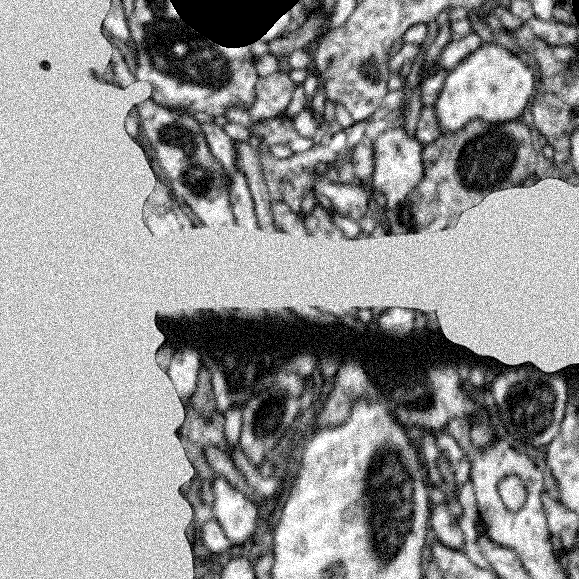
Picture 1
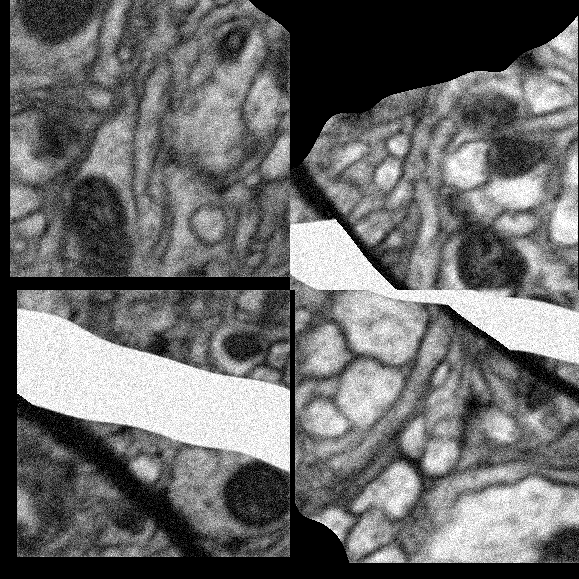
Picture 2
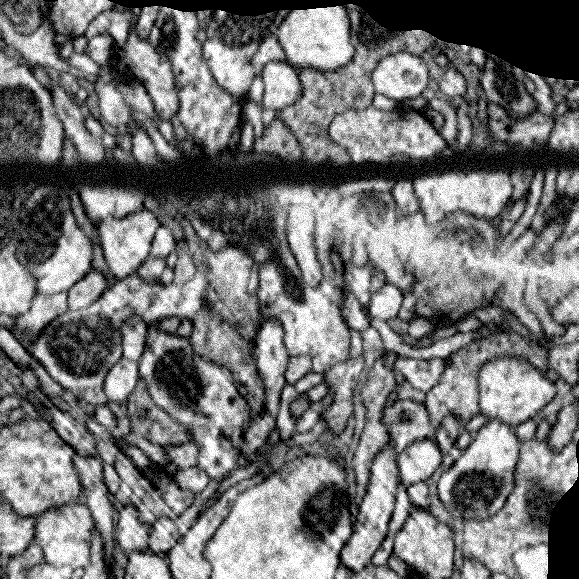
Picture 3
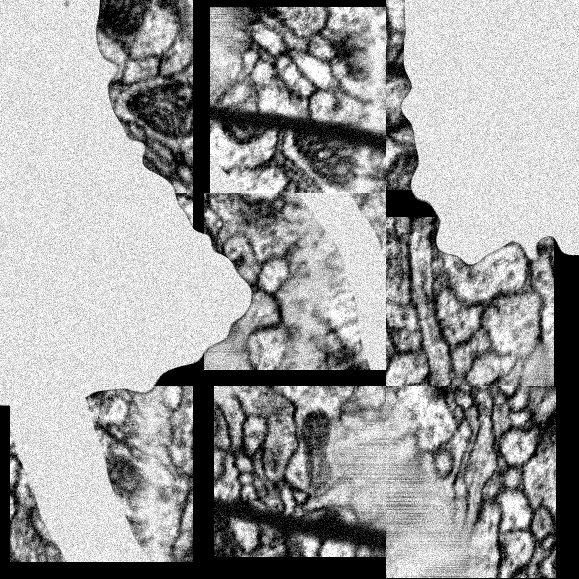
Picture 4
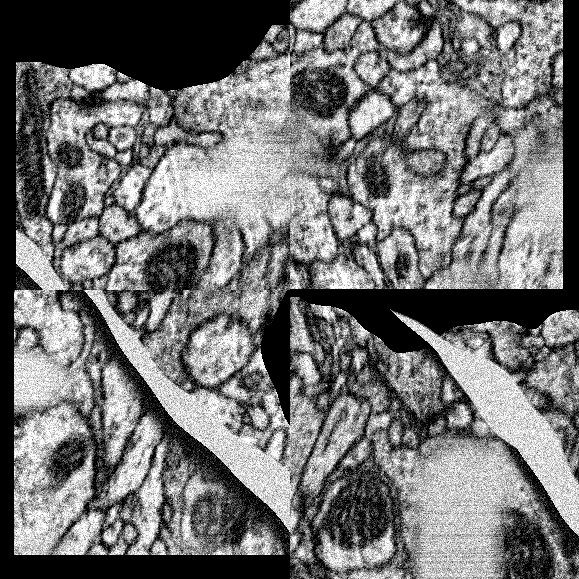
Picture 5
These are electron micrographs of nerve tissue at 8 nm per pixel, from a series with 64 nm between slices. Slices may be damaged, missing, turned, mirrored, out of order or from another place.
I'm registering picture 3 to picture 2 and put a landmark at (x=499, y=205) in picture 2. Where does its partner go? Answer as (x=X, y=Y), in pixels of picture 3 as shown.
(x=59, y=295)

